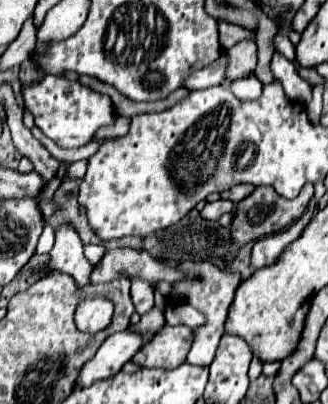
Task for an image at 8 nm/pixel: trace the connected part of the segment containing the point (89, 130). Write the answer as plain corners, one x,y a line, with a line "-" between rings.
48,76
32,86
22,86
24,104
34,114
36,126
62,148
80,148
92,140
98,128
114,122
114,108
108,96
92,92
88,86
70,82
68,78

